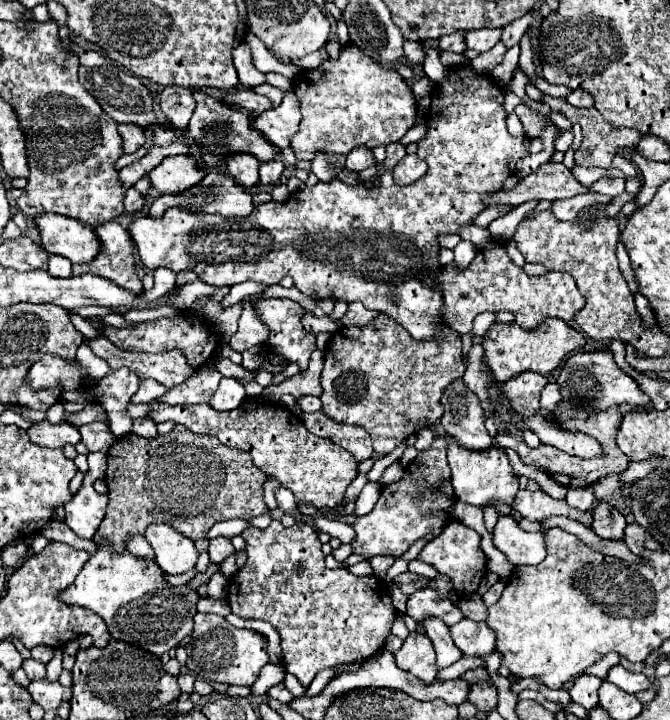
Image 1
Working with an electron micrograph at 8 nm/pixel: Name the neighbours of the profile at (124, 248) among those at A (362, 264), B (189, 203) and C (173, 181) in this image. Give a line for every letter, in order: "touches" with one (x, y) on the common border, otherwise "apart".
A: touches (134, 245)
B: apart
C: apart

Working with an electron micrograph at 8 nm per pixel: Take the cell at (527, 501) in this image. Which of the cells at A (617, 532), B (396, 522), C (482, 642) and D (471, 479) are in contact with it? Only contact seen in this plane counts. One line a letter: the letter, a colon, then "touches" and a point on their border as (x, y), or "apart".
A: touches (592, 518)
B: apart
C: apart
D: touches (515, 496)

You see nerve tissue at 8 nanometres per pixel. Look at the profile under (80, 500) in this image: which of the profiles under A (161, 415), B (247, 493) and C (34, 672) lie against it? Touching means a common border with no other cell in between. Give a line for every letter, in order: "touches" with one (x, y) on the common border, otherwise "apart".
A: apart
B: touches (104, 514)
C: apart

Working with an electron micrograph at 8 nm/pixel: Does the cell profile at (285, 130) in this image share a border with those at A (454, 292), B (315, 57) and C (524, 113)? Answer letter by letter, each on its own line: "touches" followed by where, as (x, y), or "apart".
A: apart
B: apart
C: apart

